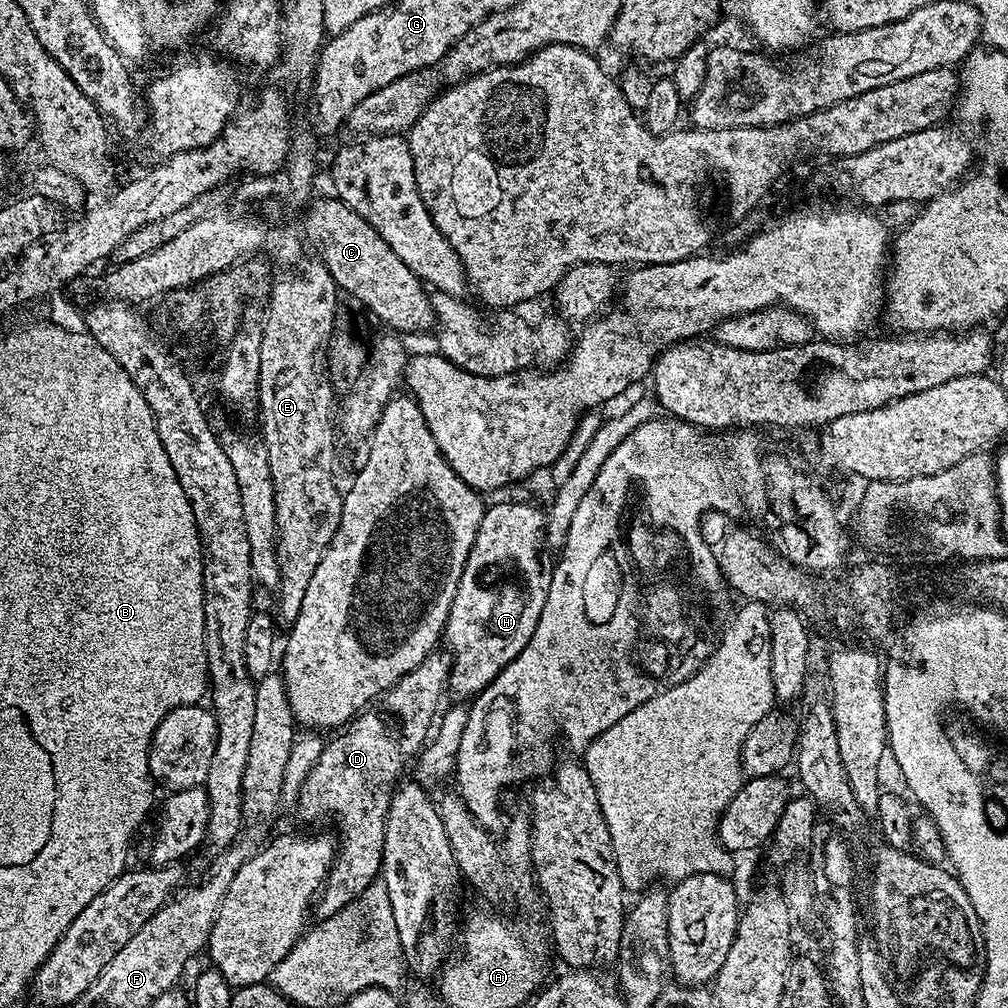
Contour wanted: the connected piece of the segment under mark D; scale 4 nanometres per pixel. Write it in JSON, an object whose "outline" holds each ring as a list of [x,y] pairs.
{"outline":[[[372,710],[357,715],[343,731],[333,735],[336,737],[332,741],[329,739],[325,743],[314,770],[310,770],[300,791],[298,809],[302,819],[320,820],[323,816],[333,816],[340,827],[336,861],[324,879],[322,895],[314,904],[315,915],[318,914],[320,920],[338,914],[357,900],[381,875],[388,808],[394,785],[405,775],[400,769],[400,752],[396,752],[396,744],[384,740],[387,729],[386,720],[375,716]]]}

